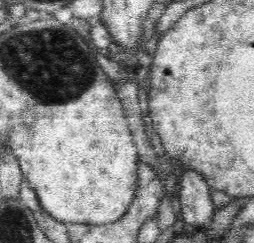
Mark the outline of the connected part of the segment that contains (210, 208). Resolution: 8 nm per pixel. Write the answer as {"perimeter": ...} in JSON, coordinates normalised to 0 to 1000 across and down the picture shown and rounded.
{"perimeter":[[[720,695],[709,728],[705,823],[724,918],[795,934],[835,905],[854,856],[843,848],[827,794],[827,761],[772,704]]]}

